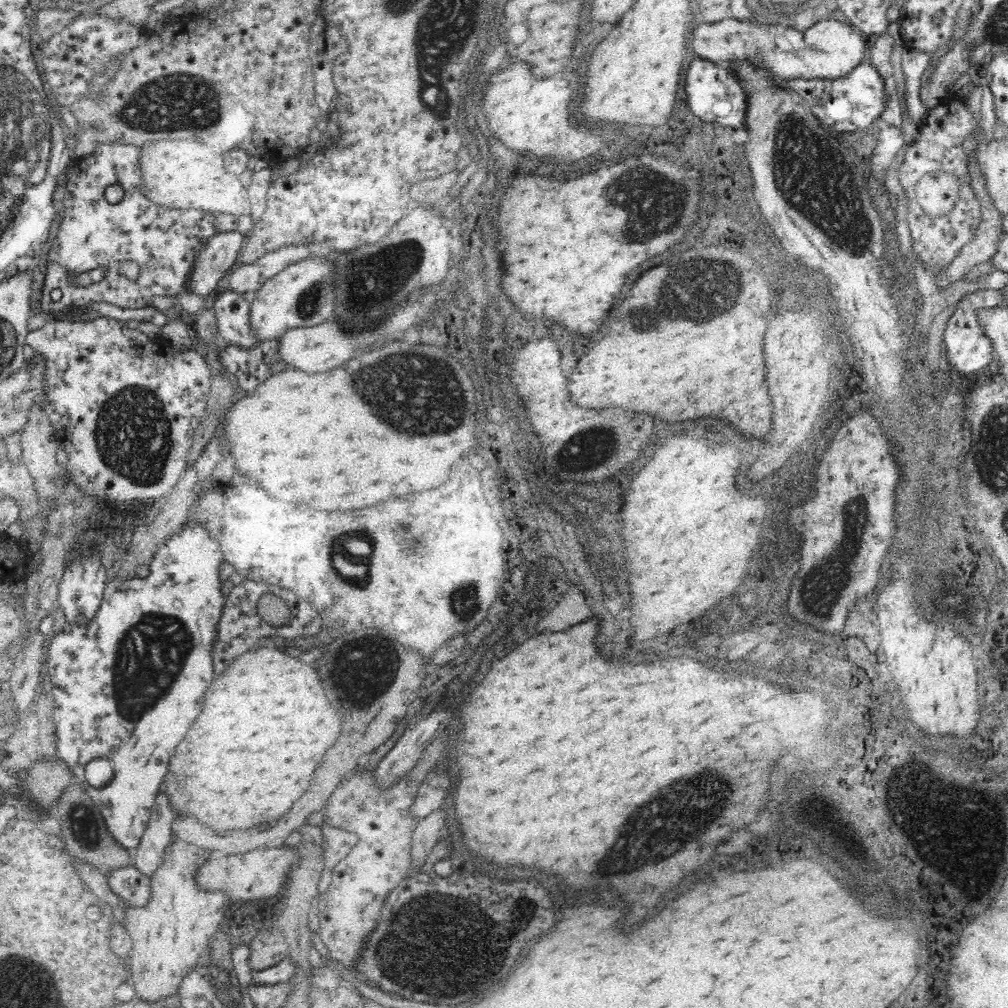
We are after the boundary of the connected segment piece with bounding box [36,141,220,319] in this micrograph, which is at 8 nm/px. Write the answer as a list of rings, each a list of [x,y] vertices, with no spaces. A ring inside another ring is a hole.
[[[120,141],[98,142],[90,156],[86,156],[86,158],[76,156],[73,160],[70,178],[66,180],[61,192],[62,196],[60,196],[62,202],[66,204],[66,208],[64,208],[64,220],[62,220],[62,224],[60,224],[60,232],[58,232],[56,240],[52,240],[52,250],[50,250],[50,252],[54,252],[54,262],[56,262],[56,264],[48,264],[48,272],[46,272],[46,276],[44,276],[44,292],[38,292],[36,311],[38,319],[43,319],[48,313],[56,313],[71,306],[84,308],[87,303],[94,300],[96,300],[96,302],[103,301],[118,307],[129,307],[132,309],[146,309],[147,307],[156,305],[157,311],[162,310],[162,303],[175,300],[181,295],[187,297],[188,290],[192,288],[194,272],[196,272],[198,268],[198,259],[202,258],[202,252],[209,246],[208,243],[210,239],[220,234],[220,230],[214,226],[214,224],[216,224],[216,222],[214,222],[216,218],[214,218],[214,214],[208,214],[208,211],[200,212],[200,209],[192,210],[192,208],[190,208],[190,210],[182,210],[181,206],[180,210],[176,210],[176,207],[166,208],[166,205],[161,202],[154,201],[152,197],[145,192],[144,169],[142,168],[140,158],[142,158],[140,148],[136,148],[136,145],[130,146],[130,143],[122,144],[122,141]],[[110,190],[123,192],[121,199],[115,203],[110,203],[110,201],[106,199],[106,192]],[[96,269],[104,269],[102,280],[100,280],[100,282],[95,282],[94,280],[92,282],[86,281],[85,276]]]

